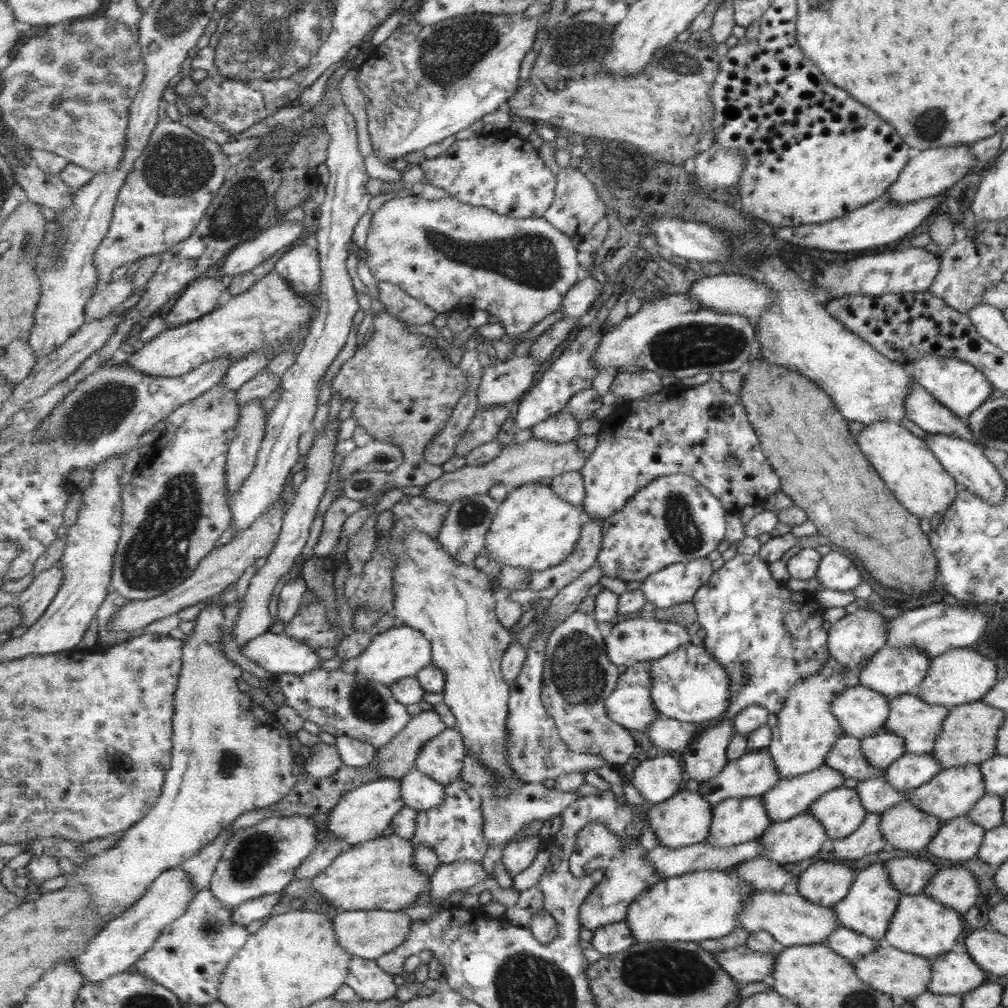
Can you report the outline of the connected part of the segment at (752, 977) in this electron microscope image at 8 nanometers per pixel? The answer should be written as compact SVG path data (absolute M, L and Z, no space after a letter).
M747 945L727 948L715 953L717 963L739 986L760 982L764 976L772 976L777 951L765 953L753 951Z

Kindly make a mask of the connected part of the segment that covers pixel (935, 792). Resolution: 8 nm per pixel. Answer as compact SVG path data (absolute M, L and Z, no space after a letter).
M978 764L971 766L959 766L941 770L929 782L910 789L907 801L916 809L947 822L949 819L965 815L975 802L983 796L983 777Z

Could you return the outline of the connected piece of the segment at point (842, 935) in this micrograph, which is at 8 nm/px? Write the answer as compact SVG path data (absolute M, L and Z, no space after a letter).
M838 925L835 931L827 936L827 940L822 943L843 958L855 962L859 961L863 955L875 950L878 946L883 945L883 940L875 941L863 934L855 933L853 929Z

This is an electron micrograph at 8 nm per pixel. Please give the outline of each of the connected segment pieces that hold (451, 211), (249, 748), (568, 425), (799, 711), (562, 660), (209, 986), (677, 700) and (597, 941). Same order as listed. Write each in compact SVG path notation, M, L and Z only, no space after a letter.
M408 195L403 198L393 197L377 209L373 215L368 228L367 239L365 247L369 250L369 270L372 276L379 282L391 282L395 286L399 286L411 296L423 301L429 307L433 308L435 312L445 313L456 309L471 306L477 310L485 310L489 315L498 317L498 320L503 324L507 334L505 340L521 340L525 334L529 334L545 316L555 314L561 308L563 300L570 293L579 280L579 258L577 258L578 245L577 241L572 239L570 235L565 234L559 230L558 227L552 225L544 216L541 218L513 218L503 214L499 214L494 210L473 206L459 200L458 198L448 195L447 197L426 200L416 195Z
M214 604L205 606L195 618L198 626L194 634L184 638L183 670L176 693L172 768L168 771L163 794L155 808L141 822L125 830L112 848L97 854L89 862L77 864L77 870L69 874L69 884L83 883L87 887L87 893L93 897L95 909L103 915L105 925L143 897L159 875L183 866L187 859L201 852L243 813L279 804L291 793L303 774L323 778L338 773L339 768L344 766L338 748L322 741L310 748L311 756L305 764L299 761L291 752L289 732L279 722L275 711L265 710L249 695L240 692L237 679L242 677L242 671L219 648L221 627L228 624L223 607Z
M563 411L546 421L535 425L532 430L532 436L547 441L565 443L575 440L581 430L581 421L575 415Z
M827 654L825 663L819 667L817 673L803 677L795 685L791 685L791 690L789 690L785 701L783 701L783 707L774 714L777 720L775 726L770 729L770 742L766 747L771 759L773 759L779 779L800 776L822 766L825 754L831 750L831 744L837 738L843 737L843 729L841 729L839 721L835 720L833 713L831 713L831 702L833 702L833 698L837 694L841 694L847 688L845 686L845 672L847 672L847 669L843 665L839 665L833 657L829 657Z
M578 610L574 614L571 614L570 618L567 618L561 624L558 624L558 626L556 626L556 630L553 632L553 635L551 635L551 638L549 638L549 644L547 644L546 650L546 657L547 660L546 665L544 666L545 674L543 674L543 684L545 680L547 688L543 690L542 694L543 705L546 706L546 709L550 711L551 716L553 716L553 718L555 719L556 725L559 729L559 734L561 735L561 738L567 743L567 746L570 747L572 751L582 753L585 756L589 754L601 755L601 757L605 757L605 761L609 762L609 765L613 767L627 764L627 762L629 762L629 758L636 757L636 753L639 751L639 749L637 747L637 740L635 740L635 736L633 736L633 734L629 732L629 729L626 726L615 722L615 719L612 719L610 717L610 714L607 713L606 700L611 696L611 694L615 692L620 674L619 668L617 668L617 664L611 661L610 655L607 654L606 629L598 623L598 620L595 619L593 615L581 613L578 612Z
M211 889L197 892L189 910L167 925L153 948L134 964L137 972L171 990L183 1004L205 1006L220 1001L223 974L250 937L247 925L234 921L234 912Z
M699 641L683 644L675 652L669 652L651 662L653 690L651 694L662 716L685 722L710 723L722 716L730 706L730 677L722 665L715 661Z
M627 921L613 923L593 930L591 946L604 955L612 955L631 948L637 942Z

